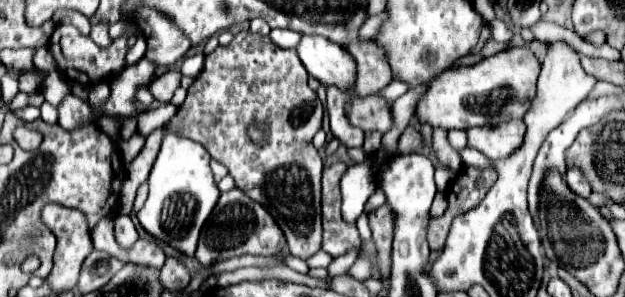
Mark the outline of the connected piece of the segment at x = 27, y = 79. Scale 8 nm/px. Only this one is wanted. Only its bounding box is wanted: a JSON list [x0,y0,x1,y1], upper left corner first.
[18,66,47,95]

